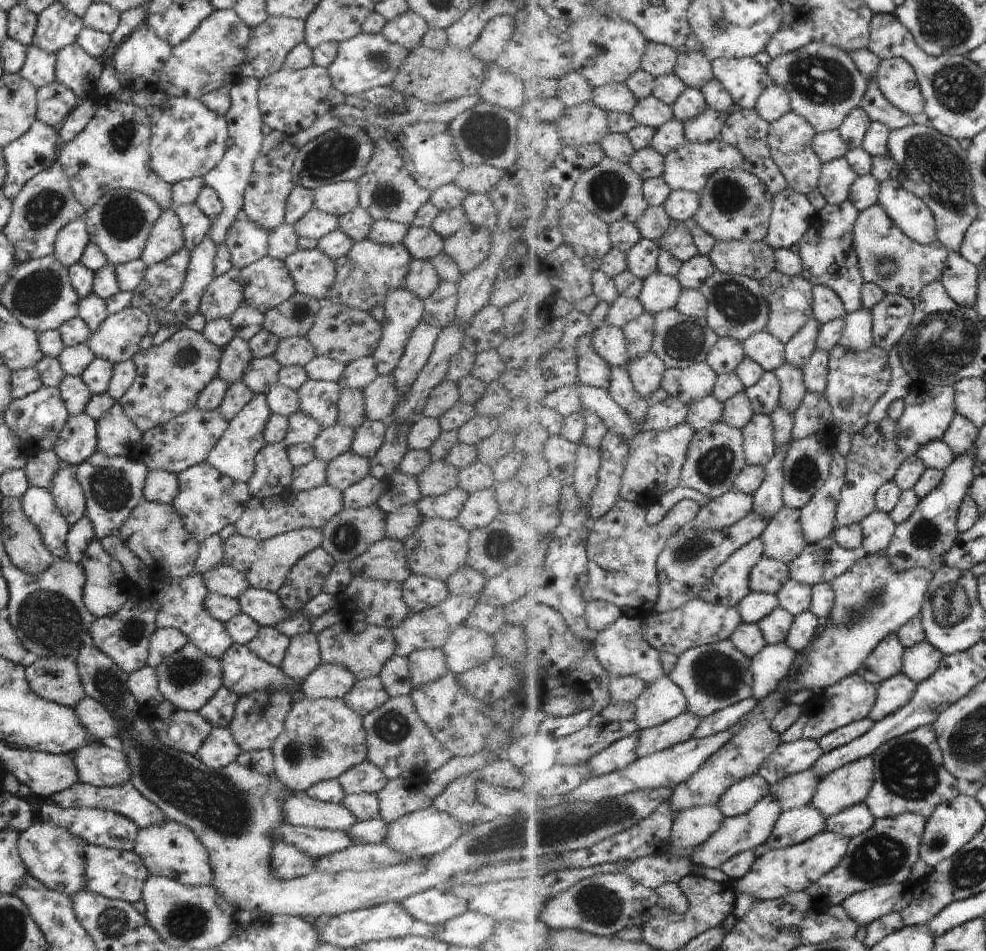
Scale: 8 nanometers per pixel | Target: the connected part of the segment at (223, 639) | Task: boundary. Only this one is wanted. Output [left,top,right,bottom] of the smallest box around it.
[152,570,232,661]

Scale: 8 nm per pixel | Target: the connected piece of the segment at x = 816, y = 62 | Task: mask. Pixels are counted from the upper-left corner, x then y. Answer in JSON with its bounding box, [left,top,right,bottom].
[767,42,869,133]

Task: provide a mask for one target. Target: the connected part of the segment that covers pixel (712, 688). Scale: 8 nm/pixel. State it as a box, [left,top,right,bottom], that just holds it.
[670,639,755,718]

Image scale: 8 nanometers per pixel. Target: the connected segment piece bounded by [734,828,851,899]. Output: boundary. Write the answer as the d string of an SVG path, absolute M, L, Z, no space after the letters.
M826 829L812 840L780 850L768 850L752 866L752 870L735 882L738 894L750 894L761 899L785 899L790 892L810 890L826 874L834 872L838 864L846 858L851 839Z

